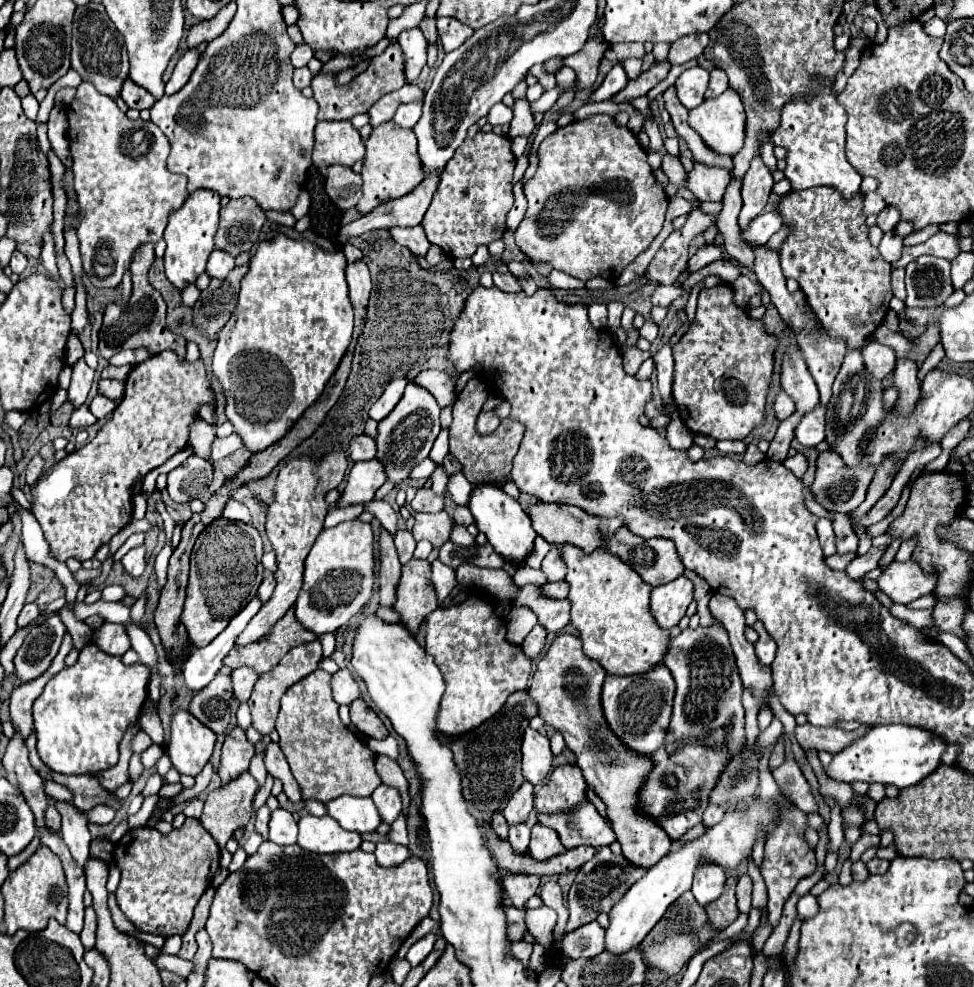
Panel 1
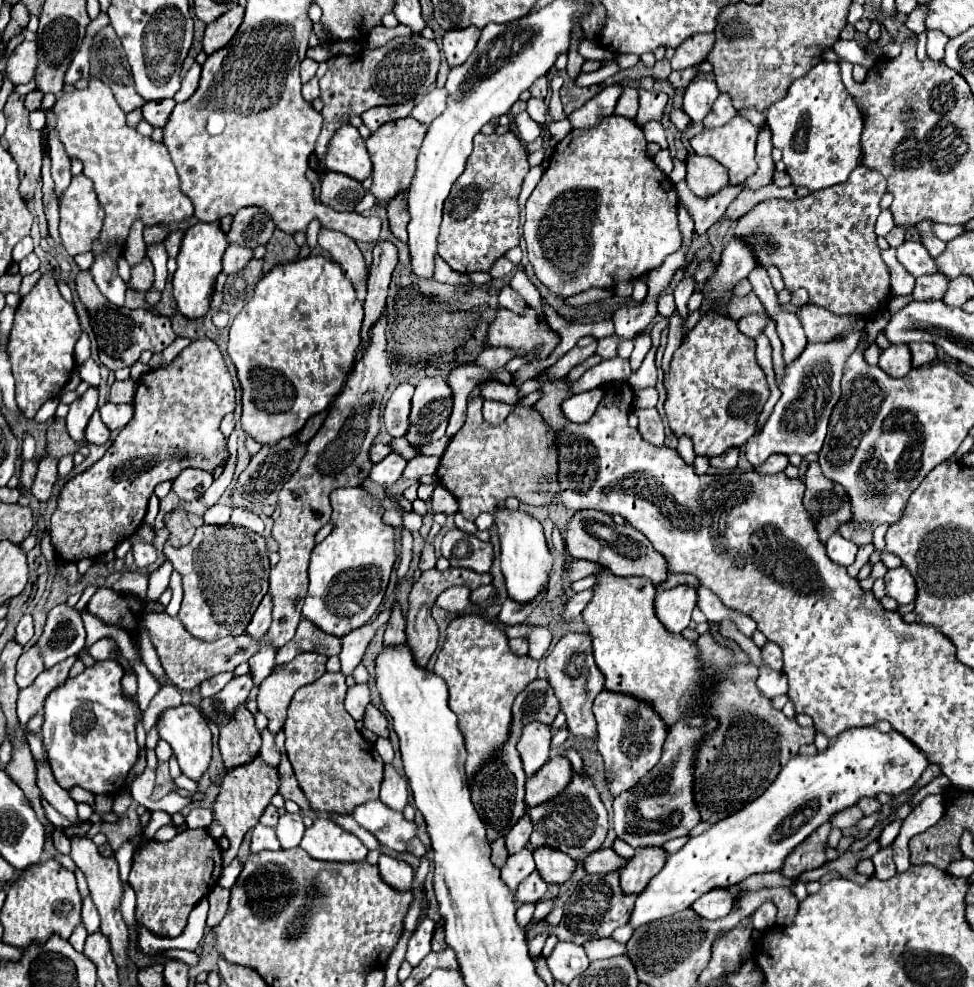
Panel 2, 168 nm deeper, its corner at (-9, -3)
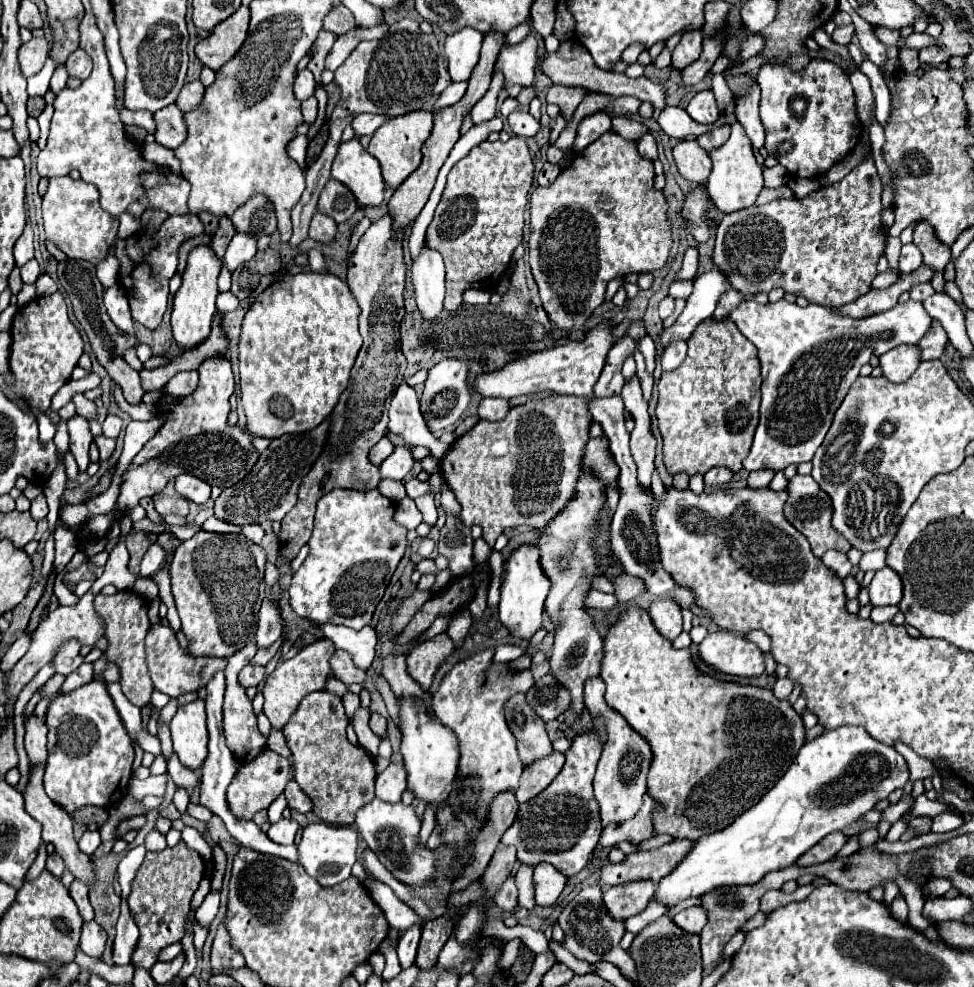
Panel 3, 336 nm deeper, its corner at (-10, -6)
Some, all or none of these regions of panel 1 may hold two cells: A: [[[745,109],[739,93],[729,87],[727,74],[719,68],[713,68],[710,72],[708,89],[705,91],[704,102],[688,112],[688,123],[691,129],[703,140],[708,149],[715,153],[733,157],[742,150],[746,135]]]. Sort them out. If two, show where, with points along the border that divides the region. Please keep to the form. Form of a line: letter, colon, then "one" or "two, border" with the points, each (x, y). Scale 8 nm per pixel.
A: two, border (728, 87), (717, 96), (704, 99)

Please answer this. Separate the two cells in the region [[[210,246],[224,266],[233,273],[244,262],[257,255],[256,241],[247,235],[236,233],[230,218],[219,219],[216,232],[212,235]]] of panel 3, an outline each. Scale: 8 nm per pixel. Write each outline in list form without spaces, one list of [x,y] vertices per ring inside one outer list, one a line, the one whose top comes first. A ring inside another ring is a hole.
[[[230,218],[219,219],[219,225],[216,232],[212,235],[210,246],[214,248],[215,254],[219,257],[219,260],[223,261],[226,250],[231,243],[233,236],[235,236],[236,230],[231,223]]]
[[[235,233],[229,244],[222,263],[233,273],[244,262],[249,262],[253,256],[257,255],[258,248],[256,241],[247,235]]]

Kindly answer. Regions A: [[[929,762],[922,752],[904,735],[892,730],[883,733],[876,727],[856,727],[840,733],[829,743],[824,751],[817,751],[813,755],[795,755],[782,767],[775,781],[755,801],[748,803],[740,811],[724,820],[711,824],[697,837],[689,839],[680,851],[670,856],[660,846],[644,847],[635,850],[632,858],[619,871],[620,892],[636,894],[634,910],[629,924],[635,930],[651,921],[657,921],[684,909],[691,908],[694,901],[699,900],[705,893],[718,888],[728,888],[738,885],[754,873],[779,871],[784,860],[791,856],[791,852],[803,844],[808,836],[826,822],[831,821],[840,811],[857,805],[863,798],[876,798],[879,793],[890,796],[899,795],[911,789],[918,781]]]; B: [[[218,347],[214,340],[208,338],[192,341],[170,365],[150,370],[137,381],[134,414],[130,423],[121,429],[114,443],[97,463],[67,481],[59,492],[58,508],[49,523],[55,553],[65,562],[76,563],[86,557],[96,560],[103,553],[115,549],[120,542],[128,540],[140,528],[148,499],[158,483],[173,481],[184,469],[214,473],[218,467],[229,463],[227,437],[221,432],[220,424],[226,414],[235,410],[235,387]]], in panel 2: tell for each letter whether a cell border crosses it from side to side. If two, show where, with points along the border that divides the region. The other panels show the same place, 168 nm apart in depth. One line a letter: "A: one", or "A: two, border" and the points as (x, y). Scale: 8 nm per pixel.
A: two, border (667, 855), (662, 868), (636, 895)
B: one

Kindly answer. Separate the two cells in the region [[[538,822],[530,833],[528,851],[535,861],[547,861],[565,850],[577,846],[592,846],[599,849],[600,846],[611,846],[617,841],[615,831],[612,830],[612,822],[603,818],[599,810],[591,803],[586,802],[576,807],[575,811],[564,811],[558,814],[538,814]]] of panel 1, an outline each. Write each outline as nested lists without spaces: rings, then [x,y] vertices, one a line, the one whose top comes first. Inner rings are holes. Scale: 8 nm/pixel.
[[[591,802],[580,804],[575,811],[538,815],[540,825],[555,830],[567,850],[582,845],[599,849],[617,841],[612,822],[603,818]]]
[[[539,821],[533,826],[528,851],[535,861],[547,861],[548,858],[559,855],[565,850],[555,830],[540,825]]]

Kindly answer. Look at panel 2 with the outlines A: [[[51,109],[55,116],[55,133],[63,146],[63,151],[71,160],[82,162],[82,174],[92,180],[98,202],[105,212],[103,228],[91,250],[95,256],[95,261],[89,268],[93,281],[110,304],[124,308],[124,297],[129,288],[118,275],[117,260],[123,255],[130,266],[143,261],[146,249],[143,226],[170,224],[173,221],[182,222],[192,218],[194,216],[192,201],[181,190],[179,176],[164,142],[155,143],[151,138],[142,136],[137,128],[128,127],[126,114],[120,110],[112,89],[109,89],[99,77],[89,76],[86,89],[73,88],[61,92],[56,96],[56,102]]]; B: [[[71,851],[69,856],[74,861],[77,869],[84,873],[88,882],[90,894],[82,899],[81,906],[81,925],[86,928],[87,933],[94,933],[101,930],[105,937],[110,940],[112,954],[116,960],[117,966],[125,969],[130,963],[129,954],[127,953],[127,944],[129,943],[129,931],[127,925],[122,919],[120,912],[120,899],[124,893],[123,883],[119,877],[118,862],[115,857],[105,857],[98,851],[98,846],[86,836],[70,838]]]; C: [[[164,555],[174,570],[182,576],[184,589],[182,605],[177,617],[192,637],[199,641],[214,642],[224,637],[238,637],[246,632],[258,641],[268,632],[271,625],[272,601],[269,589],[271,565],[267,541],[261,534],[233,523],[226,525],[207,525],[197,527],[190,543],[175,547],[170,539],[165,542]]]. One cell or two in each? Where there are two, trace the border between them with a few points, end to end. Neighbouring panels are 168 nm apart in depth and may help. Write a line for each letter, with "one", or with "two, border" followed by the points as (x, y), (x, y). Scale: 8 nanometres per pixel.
A: two, border (143, 225), (139, 219), (136, 219), (131, 224), (122, 246), (123, 254)
B: two, border (89, 896), (99, 915), (100, 929)
C: two, border (266, 593), (252, 613), (245, 631)

